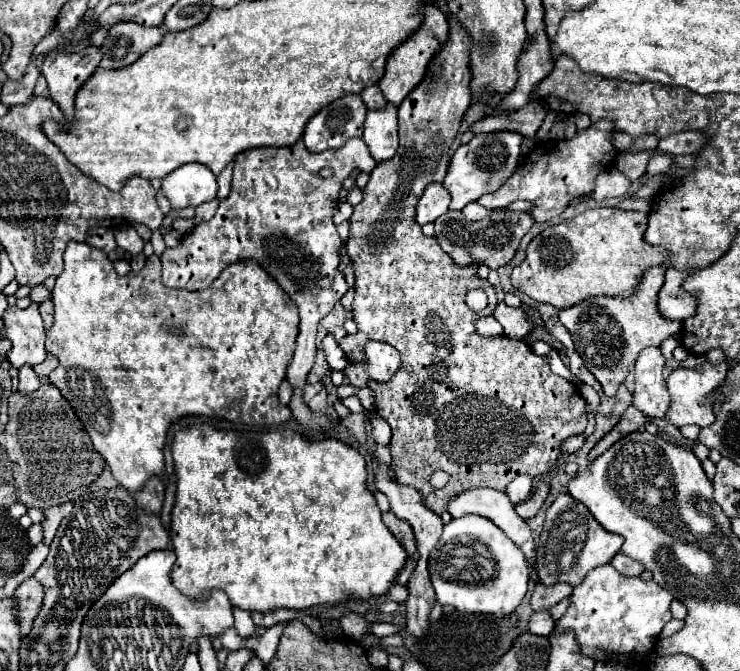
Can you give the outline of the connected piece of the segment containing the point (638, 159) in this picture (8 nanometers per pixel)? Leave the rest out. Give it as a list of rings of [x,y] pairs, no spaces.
[[[627,152],[627,154],[619,154],[615,160],[615,168],[622,174],[625,174],[629,180],[637,180],[645,174],[649,162],[649,154],[647,152]]]

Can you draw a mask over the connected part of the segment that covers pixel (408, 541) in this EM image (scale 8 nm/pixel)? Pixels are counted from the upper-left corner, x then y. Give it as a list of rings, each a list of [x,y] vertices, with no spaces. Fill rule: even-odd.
[[[393,512],[383,514],[383,522],[393,532],[393,536],[403,544],[403,548],[407,550],[407,554],[413,556],[417,552],[417,546],[415,546],[415,536],[413,536],[411,526],[405,520],[399,520]]]

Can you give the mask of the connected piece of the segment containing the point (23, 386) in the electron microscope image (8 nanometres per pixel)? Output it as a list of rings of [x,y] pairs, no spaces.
[[[23,366],[23,368],[19,368],[19,386],[17,386],[17,390],[19,390],[21,394],[29,394],[29,392],[37,390],[39,386],[41,386],[41,382],[39,382],[33,366]]]

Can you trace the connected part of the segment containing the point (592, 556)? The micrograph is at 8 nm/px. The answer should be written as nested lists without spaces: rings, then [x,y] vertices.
[[[559,494],[555,502],[547,508],[543,532],[537,544],[537,576],[543,584],[567,582],[577,586],[585,574],[601,564],[607,564],[623,544],[623,536],[611,534],[595,522],[593,514],[581,502],[575,502],[569,494]]]

